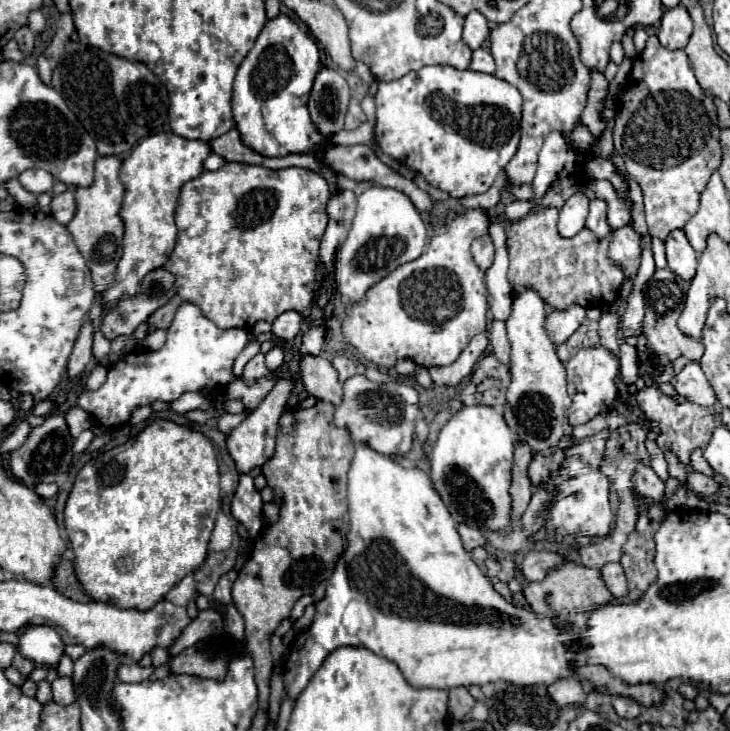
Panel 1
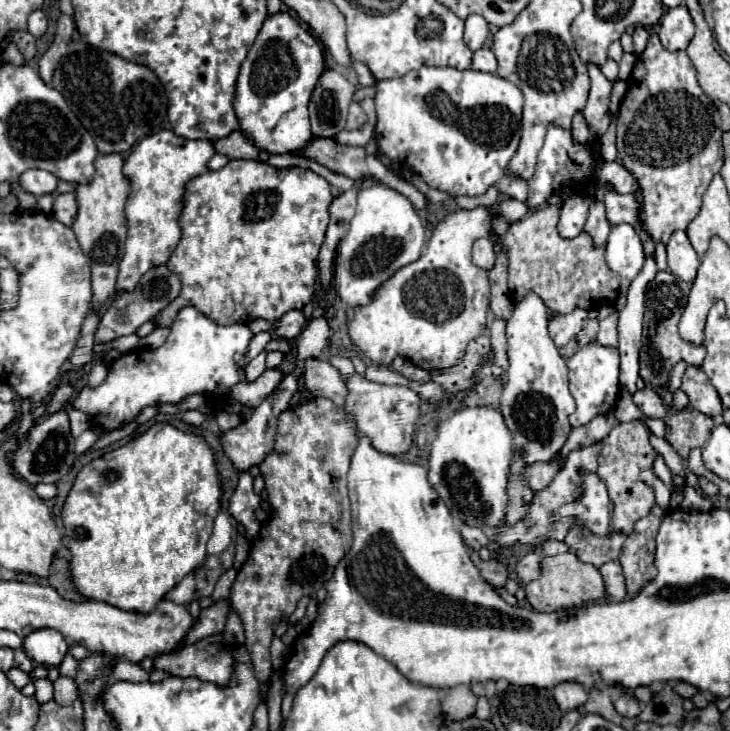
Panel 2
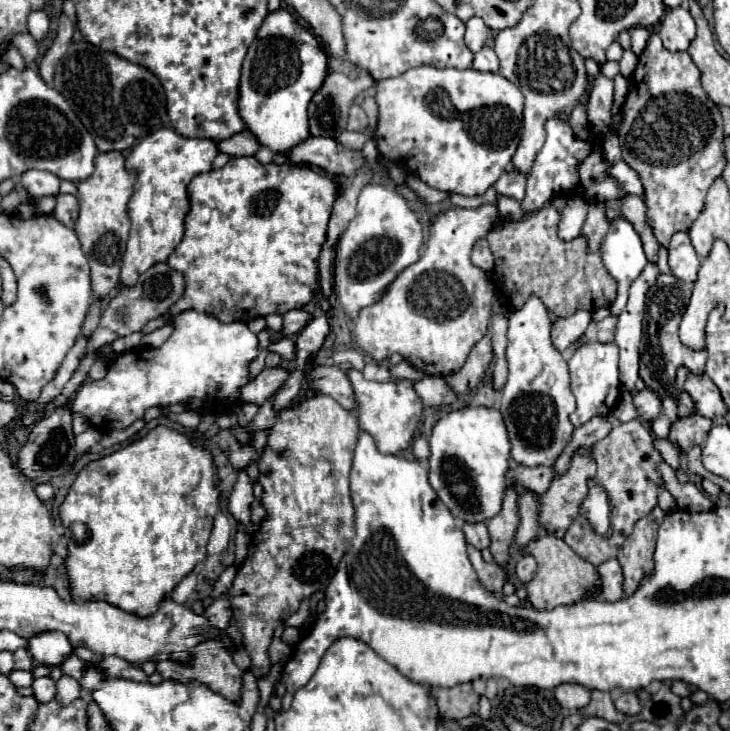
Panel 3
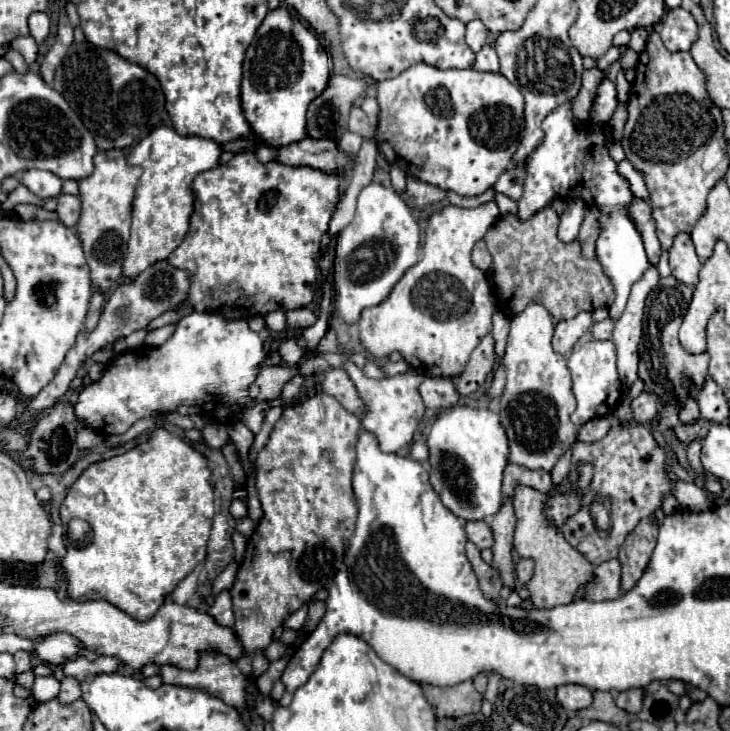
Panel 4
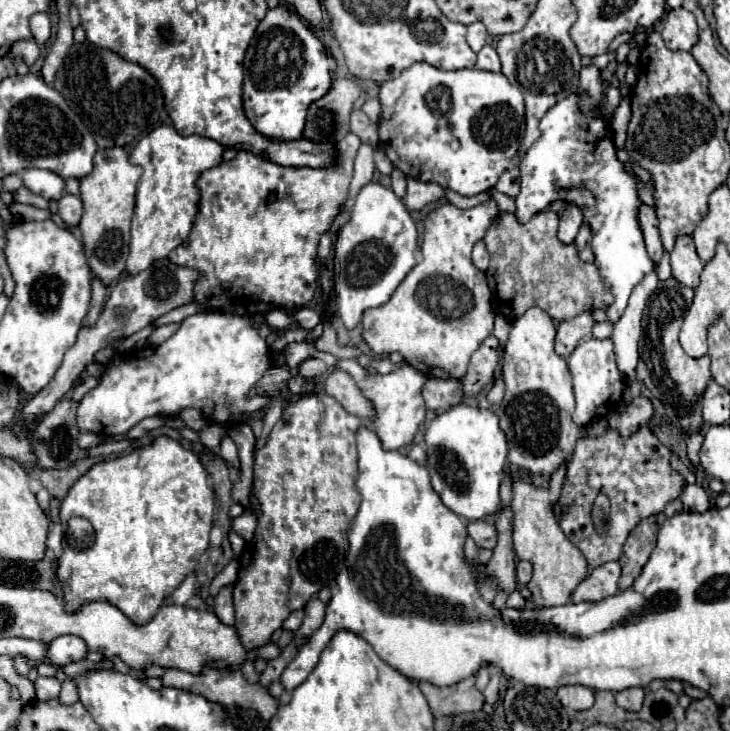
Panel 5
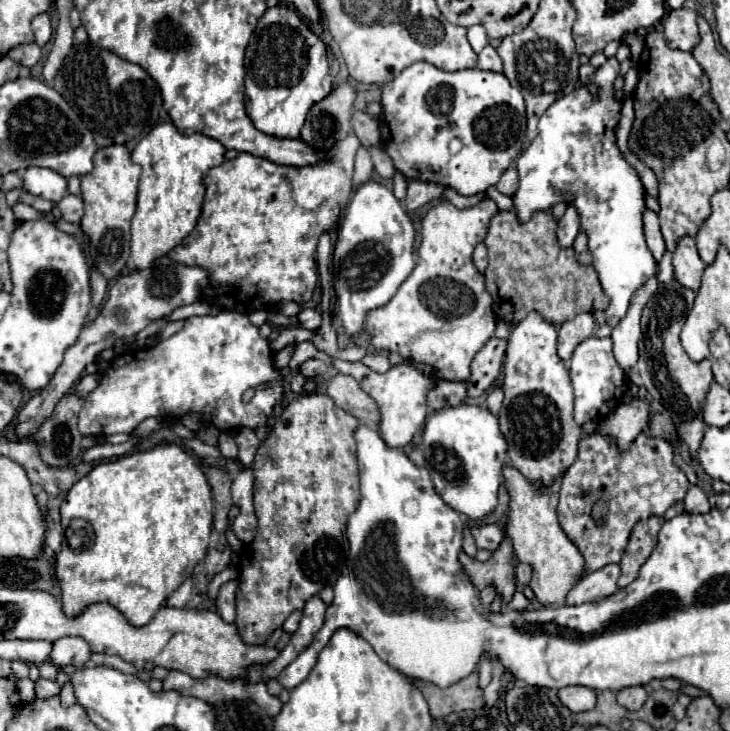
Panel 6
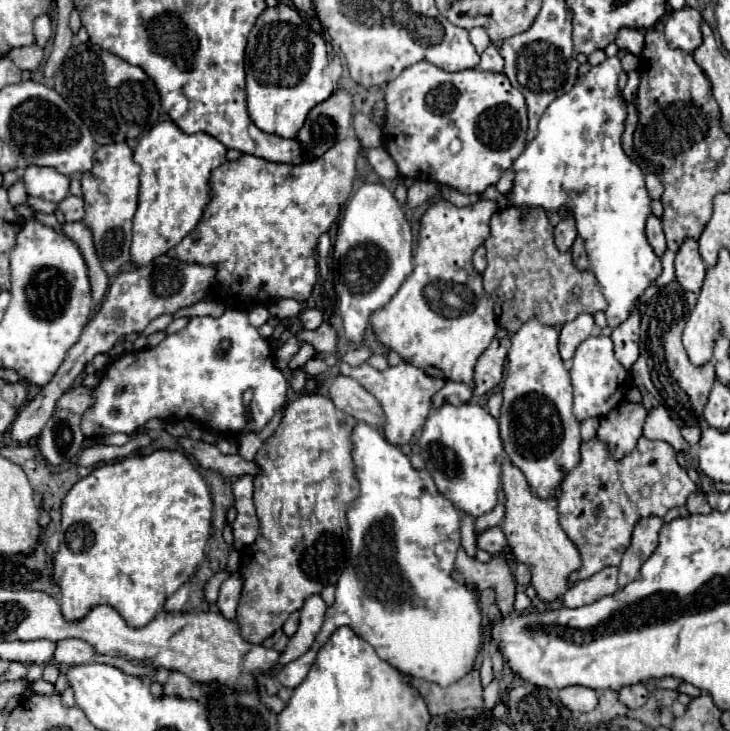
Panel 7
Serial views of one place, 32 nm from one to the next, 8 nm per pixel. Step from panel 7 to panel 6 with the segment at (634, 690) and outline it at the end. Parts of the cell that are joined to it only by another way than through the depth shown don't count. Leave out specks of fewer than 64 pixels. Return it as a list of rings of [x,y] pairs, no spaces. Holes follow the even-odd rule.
[[[632,686],[632,688],[622,688],[618,692],[618,704],[622,704],[628,710],[638,710],[642,708],[642,704],[646,702],[648,694],[644,690],[644,686]]]

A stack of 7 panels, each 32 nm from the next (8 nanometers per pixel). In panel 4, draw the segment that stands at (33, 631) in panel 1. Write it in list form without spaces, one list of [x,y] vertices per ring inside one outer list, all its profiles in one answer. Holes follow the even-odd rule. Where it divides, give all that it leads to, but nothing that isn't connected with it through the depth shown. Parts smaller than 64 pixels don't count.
[[[54,634],[48,638],[40,638],[40,640],[36,640],[36,644],[38,644],[38,658],[46,664],[57,666],[53,676],[58,681],[61,681],[65,676],[60,664],[66,664],[74,656],[78,658],[80,652],[84,650],[82,642],[76,640],[74,636],[68,636],[68,634]]]

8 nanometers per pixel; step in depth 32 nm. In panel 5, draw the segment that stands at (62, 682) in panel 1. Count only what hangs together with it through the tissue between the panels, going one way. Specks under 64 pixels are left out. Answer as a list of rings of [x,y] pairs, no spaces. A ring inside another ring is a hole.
[[[68,678],[64,684],[62,684],[62,692],[60,692],[60,702],[70,706],[78,700],[78,692],[76,692],[76,684],[72,678]]]

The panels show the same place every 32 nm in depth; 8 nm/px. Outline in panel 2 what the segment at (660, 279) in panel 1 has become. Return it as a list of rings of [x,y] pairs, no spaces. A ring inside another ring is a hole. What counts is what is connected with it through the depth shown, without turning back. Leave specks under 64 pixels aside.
[[[658,272],[654,282],[648,286],[646,290],[646,312],[644,312],[644,340],[648,344],[648,348],[654,354],[642,354],[642,362],[640,362],[640,378],[646,382],[646,386],[658,390],[660,394],[668,392],[668,382],[670,382],[670,374],[672,368],[684,360],[688,366],[694,368],[702,368],[704,362],[704,346],[694,346],[688,344],[680,338],[678,334],[678,322],[680,316],[686,308],[688,302],[688,292],[690,292],[692,284],[680,280],[678,276],[674,276],[672,272]]]

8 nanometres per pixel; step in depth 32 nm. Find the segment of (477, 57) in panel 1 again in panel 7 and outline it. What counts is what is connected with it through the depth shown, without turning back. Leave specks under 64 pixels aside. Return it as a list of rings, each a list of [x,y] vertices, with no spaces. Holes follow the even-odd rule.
[[[488,46],[482,54],[482,60],[480,60],[480,70],[488,70],[488,72],[502,72],[504,68],[504,58],[500,56],[498,48],[496,46]]]

